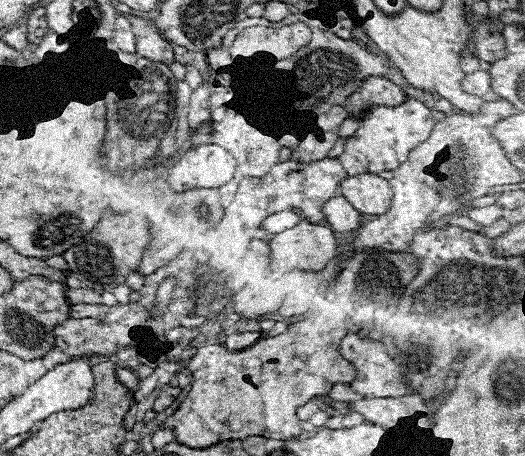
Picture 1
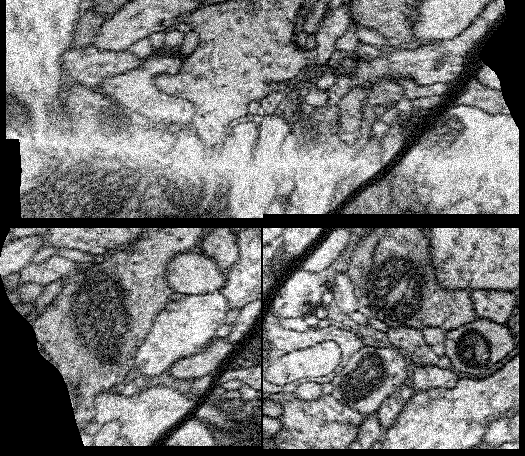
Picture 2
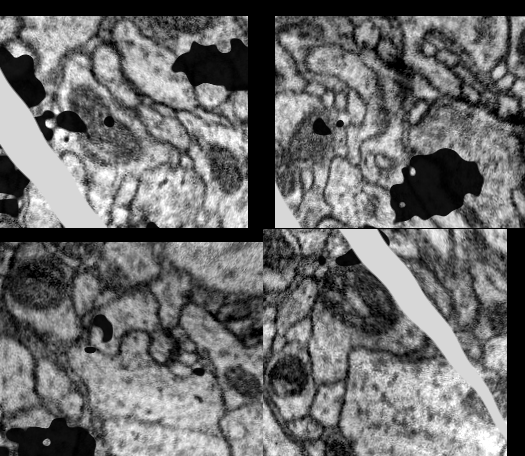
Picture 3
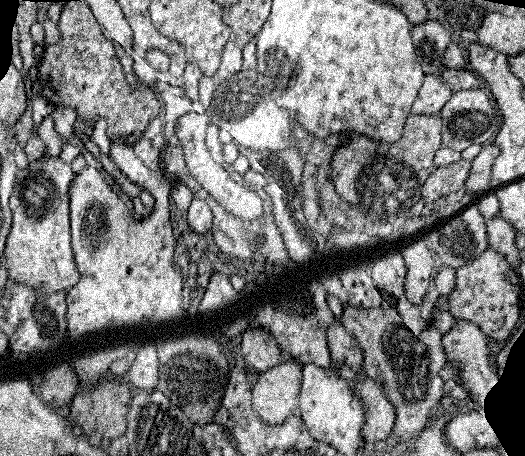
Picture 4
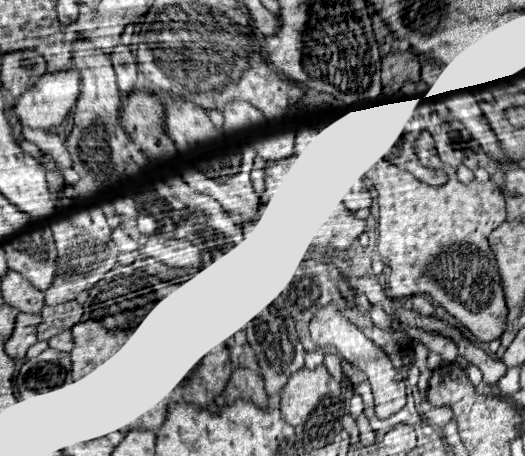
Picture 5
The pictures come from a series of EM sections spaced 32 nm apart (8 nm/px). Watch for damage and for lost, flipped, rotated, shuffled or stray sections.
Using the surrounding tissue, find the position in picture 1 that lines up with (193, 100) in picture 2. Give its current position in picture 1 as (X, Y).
(333, 352)

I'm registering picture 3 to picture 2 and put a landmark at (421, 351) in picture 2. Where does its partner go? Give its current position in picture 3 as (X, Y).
(290, 313)

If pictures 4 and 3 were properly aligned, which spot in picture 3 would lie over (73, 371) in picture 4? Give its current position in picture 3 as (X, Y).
(157, 297)

